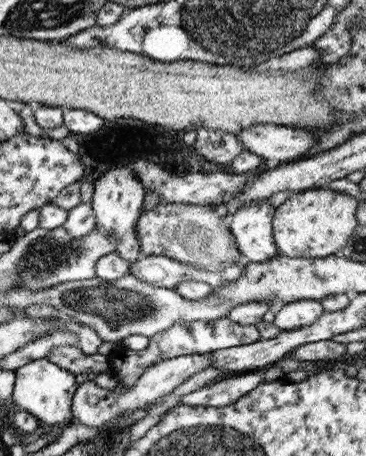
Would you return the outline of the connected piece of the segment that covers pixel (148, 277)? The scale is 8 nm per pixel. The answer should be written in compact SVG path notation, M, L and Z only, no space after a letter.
M147 255L129 263L128 272L139 281L157 287L173 287L177 282L200 281L215 288L223 282L237 279L245 266L230 266L219 272L205 272L162 255Z

